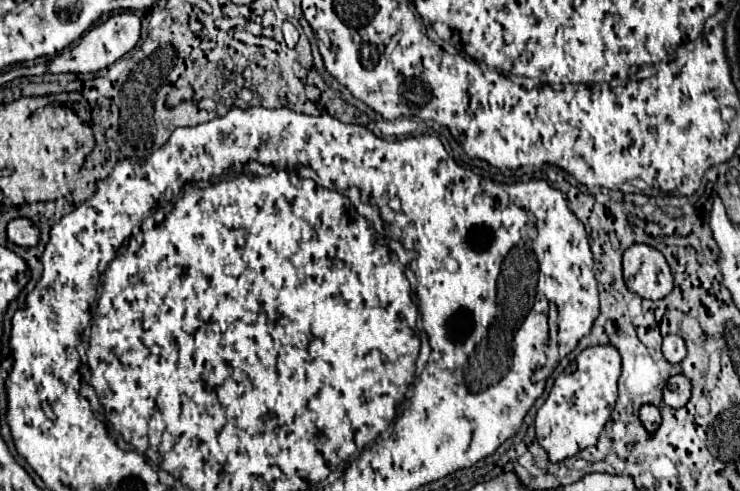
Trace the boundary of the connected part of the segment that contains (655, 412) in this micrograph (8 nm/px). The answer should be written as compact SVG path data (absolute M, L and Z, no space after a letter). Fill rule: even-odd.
M644 404L640 408L640 420L648 432L656 432L660 422L662 422L662 414L654 404Z

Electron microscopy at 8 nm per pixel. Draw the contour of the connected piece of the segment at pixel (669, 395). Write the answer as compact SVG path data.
M684 374L672 376L664 386L664 402L672 408L682 408L692 396L692 382Z

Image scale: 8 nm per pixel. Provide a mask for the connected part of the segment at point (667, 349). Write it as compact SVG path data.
M666 336L662 342L662 352L664 352L664 358L672 364L680 364L688 354L686 342L680 336Z

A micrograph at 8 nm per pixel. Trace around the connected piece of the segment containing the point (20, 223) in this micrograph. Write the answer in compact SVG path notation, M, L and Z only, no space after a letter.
M16 218L6 226L8 240L18 246L36 246L40 242L38 226L28 218Z

